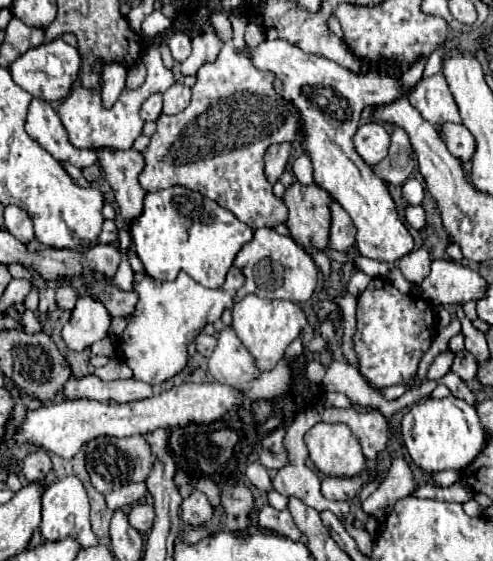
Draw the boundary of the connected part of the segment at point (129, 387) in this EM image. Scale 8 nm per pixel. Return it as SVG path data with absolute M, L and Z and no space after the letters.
M87 375L81 379L71 377L63 387L63 397L71 399L93 399L93 401L117 401L131 403L149 399L153 395L153 387L143 381L125 379L125 381L103 381L97 375Z

